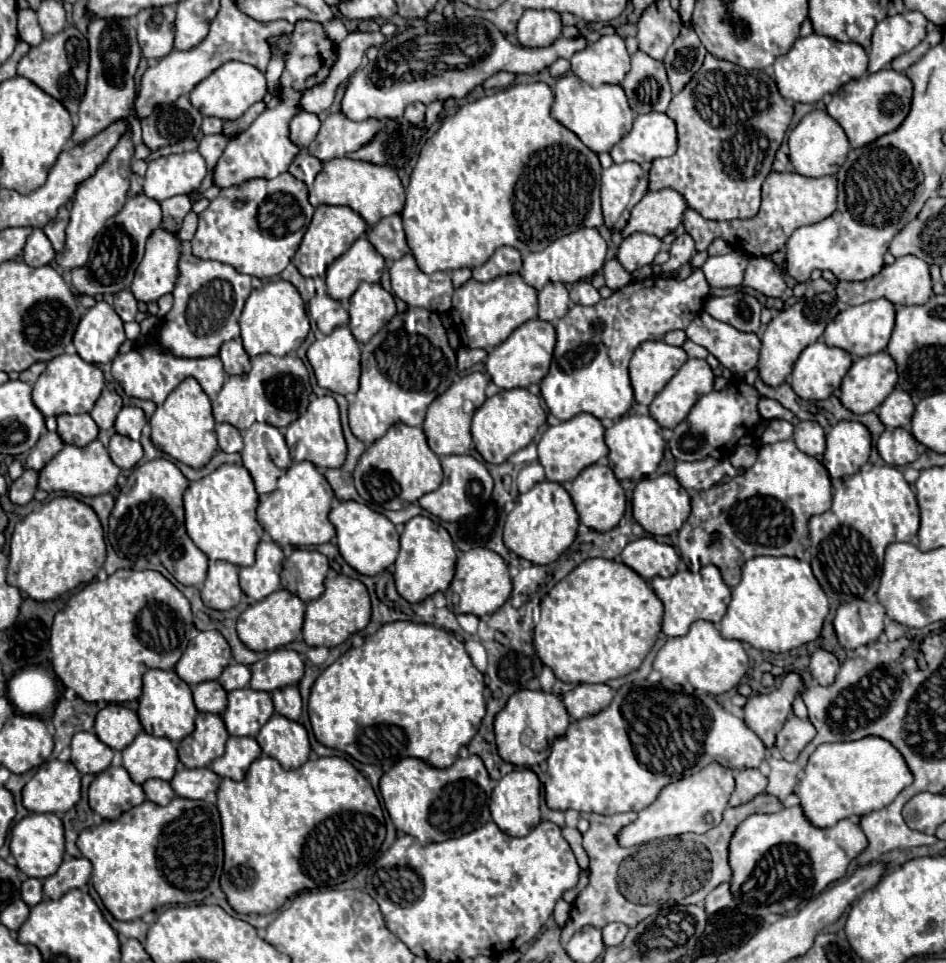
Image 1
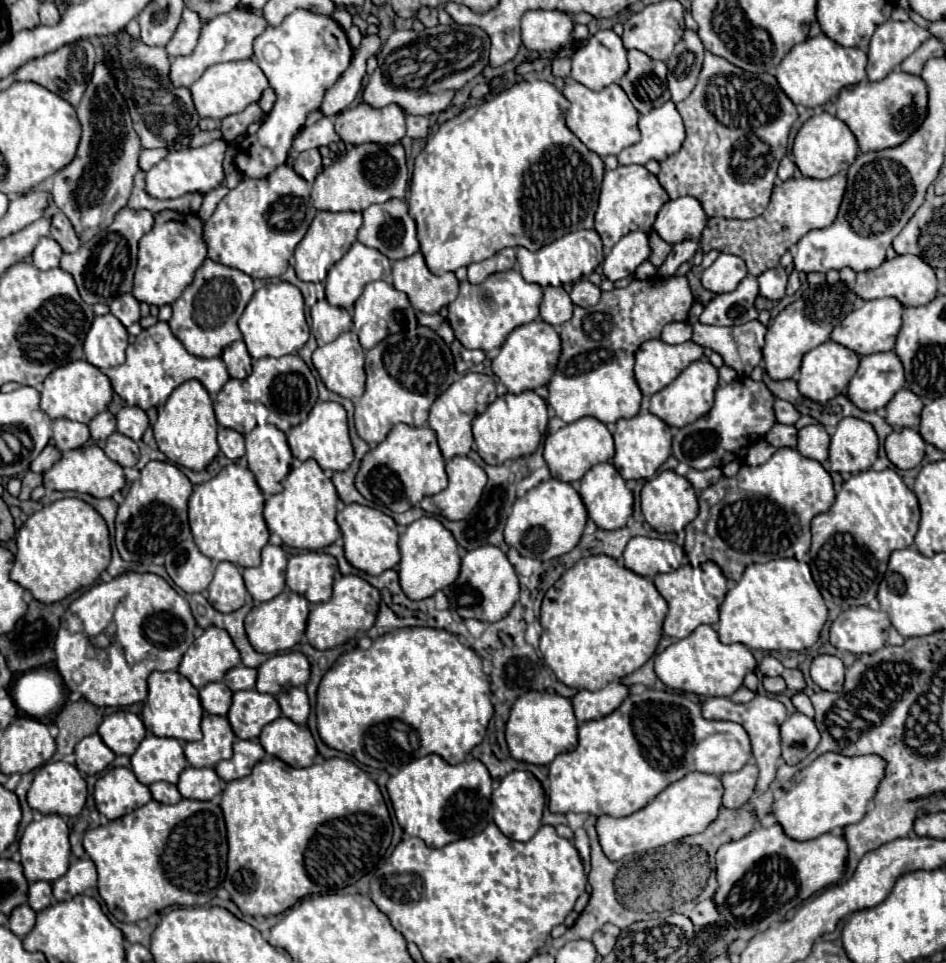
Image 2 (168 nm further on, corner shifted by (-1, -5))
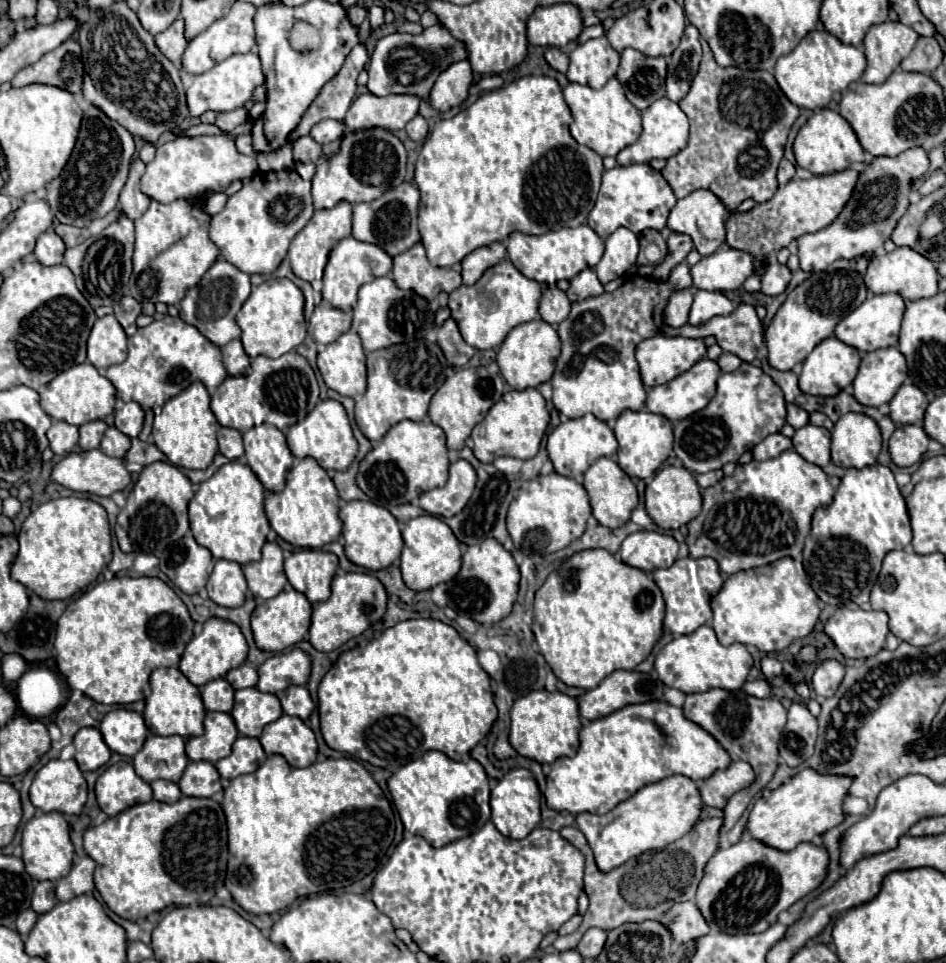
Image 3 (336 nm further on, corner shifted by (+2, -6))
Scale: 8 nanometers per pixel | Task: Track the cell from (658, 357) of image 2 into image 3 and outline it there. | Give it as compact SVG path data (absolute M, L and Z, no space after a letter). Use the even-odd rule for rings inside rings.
M655 335L637 345L637 363L645 387L669 383L707 355L703 339Z

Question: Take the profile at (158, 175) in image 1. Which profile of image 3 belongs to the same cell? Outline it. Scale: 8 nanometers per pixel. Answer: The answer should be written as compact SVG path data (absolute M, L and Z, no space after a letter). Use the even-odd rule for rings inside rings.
M203 135L181 137L157 147L155 159L147 165L141 177L141 191L159 203L171 203L177 199L199 197L203 191L223 191L231 181L249 179L257 173L255 157L241 155L235 149L235 141L229 135Z

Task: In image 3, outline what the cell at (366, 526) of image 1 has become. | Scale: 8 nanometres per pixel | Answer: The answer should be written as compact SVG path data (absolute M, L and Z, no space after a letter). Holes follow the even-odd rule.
M349 501L341 511L339 519L343 521L343 539L345 539L345 555L351 563L365 567L369 571L379 571L393 565L403 549L401 531L397 519L385 509L369 501Z

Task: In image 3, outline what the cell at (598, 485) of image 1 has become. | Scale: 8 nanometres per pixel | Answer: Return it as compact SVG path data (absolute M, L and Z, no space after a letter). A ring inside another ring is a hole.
M601 457L599 461L595 461L587 473L585 473L585 481L583 481L585 491L589 493L589 501L591 501L591 509L593 509L593 517L609 529L617 529L621 525L625 525L631 517L631 511L637 507L639 503L639 495L635 485L631 483L631 479L621 471L621 467L609 459L609 457Z

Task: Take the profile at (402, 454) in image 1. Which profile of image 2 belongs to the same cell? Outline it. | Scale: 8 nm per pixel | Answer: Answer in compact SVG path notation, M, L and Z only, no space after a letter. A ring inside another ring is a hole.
M398 424L390 430L384 442L370 450L360 464L356 476L358 492L376 508L388 512L406 512L418 506L422 498L438 494L448 484L444 458L438 448L438 438L428 426L416 428L408 424Z

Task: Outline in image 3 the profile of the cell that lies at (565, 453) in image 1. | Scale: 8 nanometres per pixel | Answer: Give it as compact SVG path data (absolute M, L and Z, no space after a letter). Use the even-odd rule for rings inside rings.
M583 415L579 419L569 419L555 427L547 437L547 455L555 471L563 477L583 475L599 457L613 457L617 453L617 439L609 425L593 415Z

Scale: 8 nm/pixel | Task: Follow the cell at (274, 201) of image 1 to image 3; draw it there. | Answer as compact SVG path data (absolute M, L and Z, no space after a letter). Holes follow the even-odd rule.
M291 171L255 173L235 195L227 199L221 213L211 217L209 239L219 249L219 255L247 275L271 275L285 259L289 243L313 217L311 181Z

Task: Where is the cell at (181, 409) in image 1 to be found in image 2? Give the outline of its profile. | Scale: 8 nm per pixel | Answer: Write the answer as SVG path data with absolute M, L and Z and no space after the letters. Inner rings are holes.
M188 380L170 394L164 410L158 414L158 420L154 424L154 438L170 462L200 472L216 458L220 450L216 442L216 430L218 422L214 418L208 390L198 380Z

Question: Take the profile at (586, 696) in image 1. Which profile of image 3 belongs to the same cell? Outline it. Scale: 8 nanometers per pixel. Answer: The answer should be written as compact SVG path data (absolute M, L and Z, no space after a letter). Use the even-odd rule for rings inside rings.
M615 671L601 685L585 691L579 701L579 715L585 719L605 717L625 705L663 699L663 683L655 673Z

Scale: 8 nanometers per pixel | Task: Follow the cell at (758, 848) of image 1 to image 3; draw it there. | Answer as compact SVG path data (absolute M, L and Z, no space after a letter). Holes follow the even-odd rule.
M743 837L727 849L719 849L707 863L695 903L713 931L727 935L761 933L777 923L781 911L815 891L829 871L829 853L825 847L801 843L791 851L765 845L759 839Z

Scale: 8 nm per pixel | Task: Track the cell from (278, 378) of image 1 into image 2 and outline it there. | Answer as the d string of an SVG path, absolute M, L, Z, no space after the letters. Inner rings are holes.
M288 354L280 358L260 358L252 361L252 374L246 380L234 380L230 378L222 390L218 392L214 400L214 412L220 426L232 428L240 434L248 434L252 428L261 424L274 424L280 430L290 430L304 422L312 410L312 394L310 394L310 382L308 378L314 378L306 362L298 354Z

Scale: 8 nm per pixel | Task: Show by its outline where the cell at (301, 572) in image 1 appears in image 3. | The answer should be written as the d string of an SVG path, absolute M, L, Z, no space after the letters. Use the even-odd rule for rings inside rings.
M321 549L295 551L285 559L285 575L289 583L311 603L321 603L329 599L331 579L337 567L337 557Z

